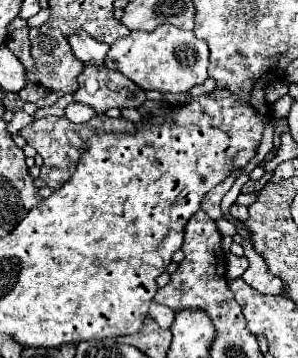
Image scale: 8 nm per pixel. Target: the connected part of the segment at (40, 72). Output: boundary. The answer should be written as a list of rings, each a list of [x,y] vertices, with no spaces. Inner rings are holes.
[[[51,29],[49,35],[39,35],[31,43],[31,55],[35,59],[35,67],[27,69],[27,85],[19,91],[19,97],[23,101],[35,103],[37,107],[49,107],[49,105],[57,103],[59,97],[63,97],[67,93],[75,93],[77,77],[85,65],[73,55],[73,51],[67,43],[67,37],[63,33],[59,33],[57,29]]]

